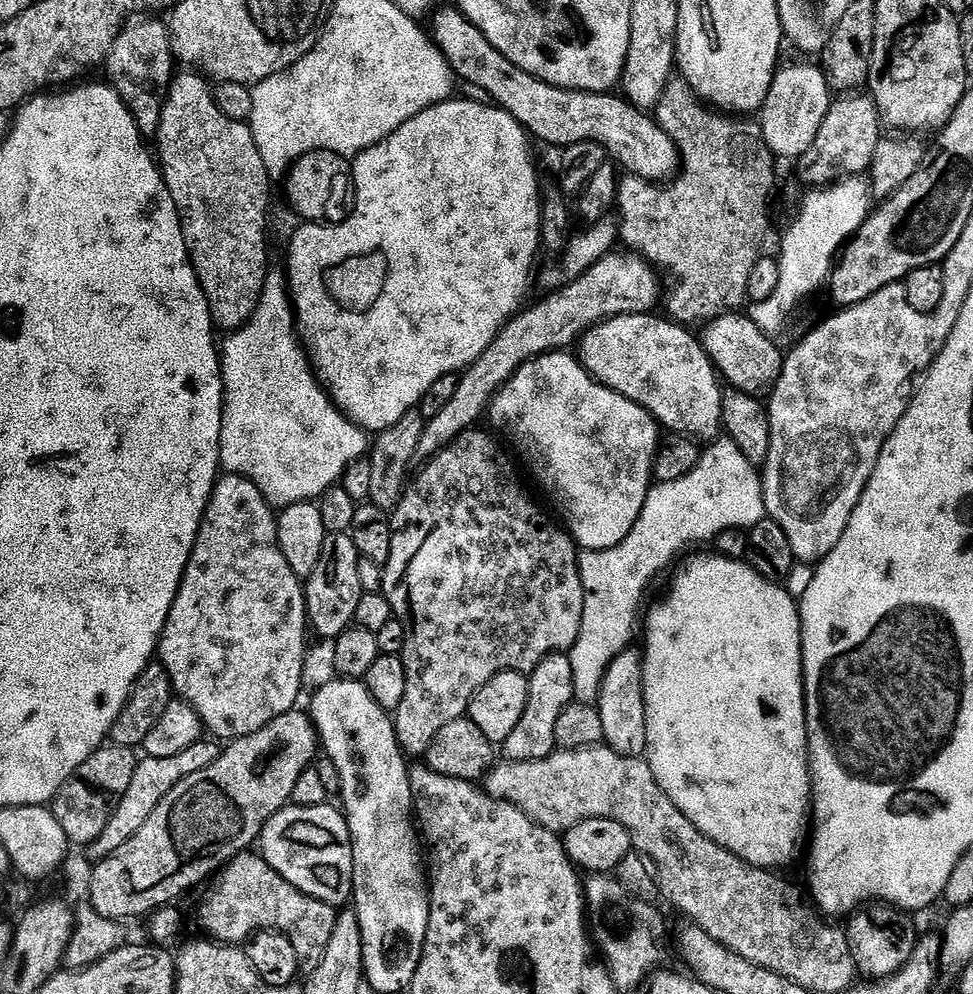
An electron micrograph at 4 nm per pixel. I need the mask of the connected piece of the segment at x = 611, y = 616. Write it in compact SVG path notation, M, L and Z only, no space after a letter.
M717 438L701 451L700 460L684 477L653 483L642 506L642 514L638 522L634 522L634 530L630 530L630 534L621 544L601 552L581 551L580 577L584 587L582 630L578 630L578 638L567 653L570 667L574 670L575 699L599 701L602 682L606 678L606 670L612 664L612 659L633 643L632 631L636 628L636 615L644 604L644 595L647 594L652 579L659 572L666 571L675 562L679 552L684 552L695 544L707 545L723 531L731 528L751 530L758 521L765 519L765 516L764 481L757 465L749 462L746 454L742 454L742 450L733 440Z

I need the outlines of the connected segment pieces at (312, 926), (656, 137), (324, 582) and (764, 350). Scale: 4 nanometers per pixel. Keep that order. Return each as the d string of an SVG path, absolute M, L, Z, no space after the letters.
M251 851L241 852L224 865L215 879L212 893L200 906L201 926L217 941L232 944L247 941L261 928L284 931L294 942L294 950L298 950L301 973L318 970L326 948L330 946L330 938L334 938L337 909L318 898L302 894L302 890L290 886L278 870L271 868L263 855L252 855Z
M459 8L435 9L436 17L432 20L430 35L437 48L446 59L457 77L469 80L480 88L489 92L491 99L499 107L507 110L520 124L523 124L529 133L535 134L548 144L560 144L561 149L566 149L571 144L577 144L583 140L596 139L603 144L607 155L613 161L625 164L632 174L639 174L645 181L658 182L662 176L668 176L678 168L678 153L676 141L672 135L660 125L659 119L647 116L647 111L641 110L637 105L631 104L623 95L609 94L604 90L577 90L575 88L562 88L558 84L552 84L543 76L537 76L535 72L527 72L525 68L519 68L509 56L502 55L499 50L486 38L486 34L473 20L468 19Z
M329 532L325 535L322 554L318 558L318 566L307 577L304 585L304 596L308 607L308 623L311 631L325 636L328 642L335 641L347 628L353 627L358 610L358 602L365 590L358 578L358 562L361 554L358 546L354 546L348 532Z
M739 312L719 316L709 321L705 330L706 336L702 338L704 349L721 377L735 391L757 395L764 388L769 389L780 377L784 368L784 352L776 346L775 339L763 332L749 315Z

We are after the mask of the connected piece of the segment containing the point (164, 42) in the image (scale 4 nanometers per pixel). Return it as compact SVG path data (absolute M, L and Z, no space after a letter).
M152 14L136 15L129 15L121 23L114 46L108 52L106 68L112 71L111 79L114 81L114 86L128 101L140 131L151 134L160 127L164 100L168 96L168 87L172 85L174 45L169 25L165 21L163 24L158 17L148 16Z

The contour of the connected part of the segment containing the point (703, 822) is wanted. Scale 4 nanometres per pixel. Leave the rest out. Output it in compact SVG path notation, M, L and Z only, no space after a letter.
M711 554L712 556L696 556L689 562L688 568L684 568L676 576L676 581L672 584L672 589L668 592L668 597L653 610L648 616L648 652L646 648L646 663L644 666L644 701L646 702L646 734L648 735L648 743L646 745L646 759L652 766L652 773L656 775L656 780L664 787L664 792L669 798L675 800L680 810L690 818L690 822L694 822L700 827L700 832L706 834L714 842L718 842L718 846L722 846L726 850L730 850L740 860L745 860L747 864L751 864L753 868L767 868L769 870L784 870L788 863L795 858L800 852L800 847L805 847L806 837L810 832L810 824L808 828L808 816L810 820L810 809L814 804L814 777L810 767L810 751L808 744L808 712L804 709L804 667L802 666L802 634L800 633L800 609L797 601L791 592L783 583L768 580L762 574L758 574L758 570L754 570L752 565L744 560L733 560L730 557L721 556L719 554Z

